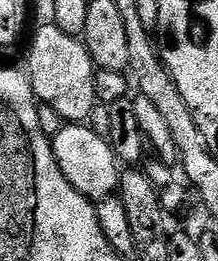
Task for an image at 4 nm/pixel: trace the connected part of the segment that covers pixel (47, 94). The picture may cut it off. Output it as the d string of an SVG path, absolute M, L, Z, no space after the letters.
M53 23L40 26L32 37L28 71L35 98L41 104L52 106L65 122L79 124L89 120L98 103L96 66L79 38L68 36Z

